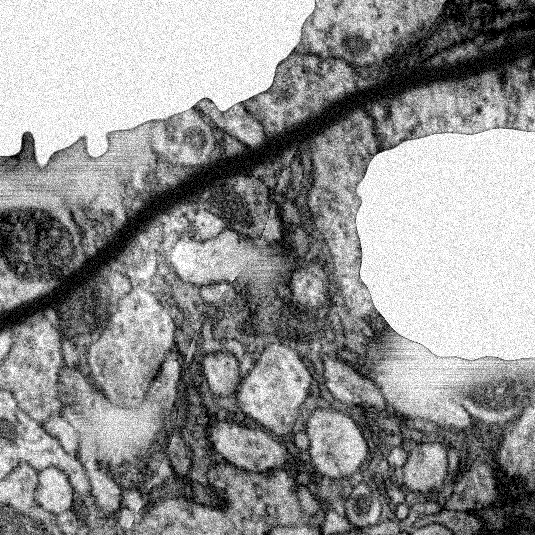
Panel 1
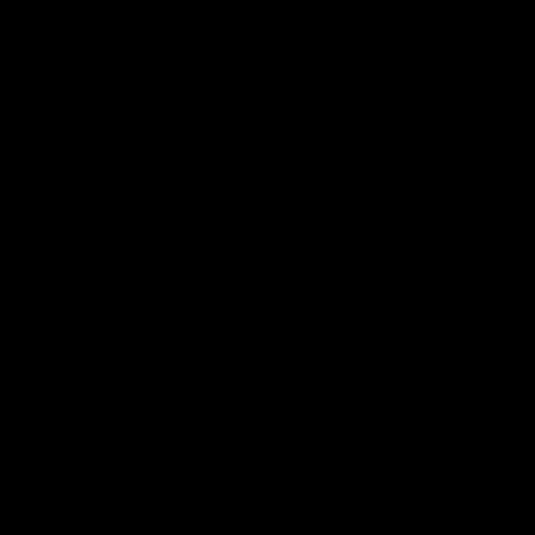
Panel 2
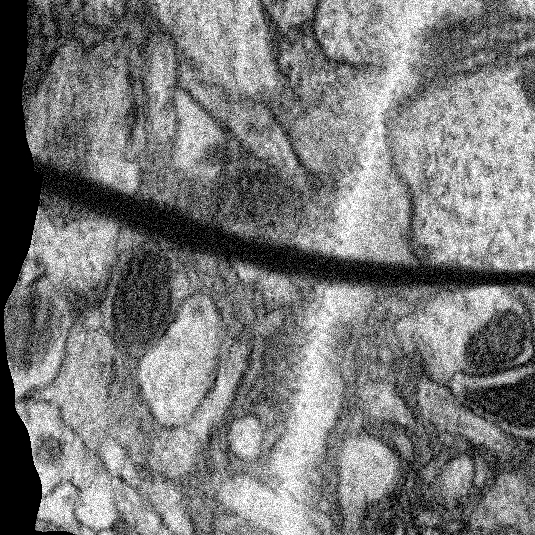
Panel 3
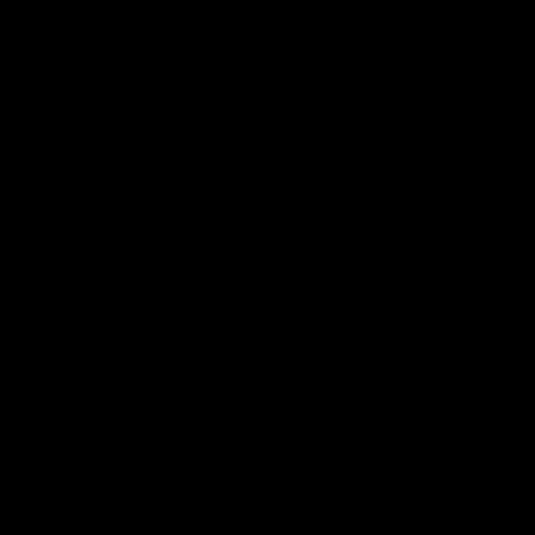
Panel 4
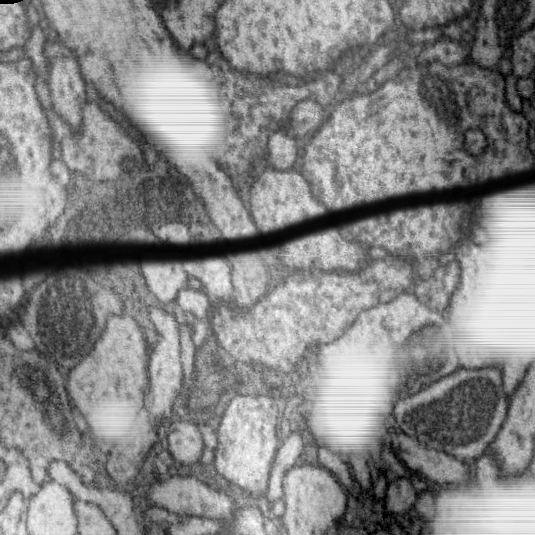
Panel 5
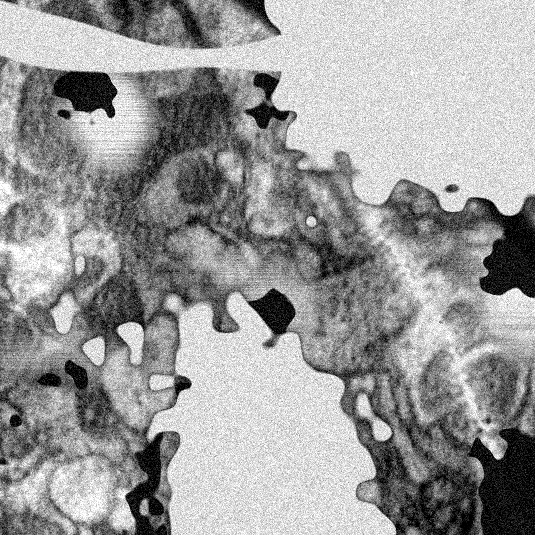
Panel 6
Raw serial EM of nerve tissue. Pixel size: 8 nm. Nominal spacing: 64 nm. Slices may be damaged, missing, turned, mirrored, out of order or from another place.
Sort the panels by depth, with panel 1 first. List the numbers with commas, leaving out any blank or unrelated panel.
1, 3, 5, 6

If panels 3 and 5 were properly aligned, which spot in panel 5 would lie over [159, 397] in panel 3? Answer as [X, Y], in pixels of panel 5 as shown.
[97, 411]

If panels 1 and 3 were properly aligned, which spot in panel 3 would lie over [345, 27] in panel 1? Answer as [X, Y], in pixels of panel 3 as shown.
[381, 37]

